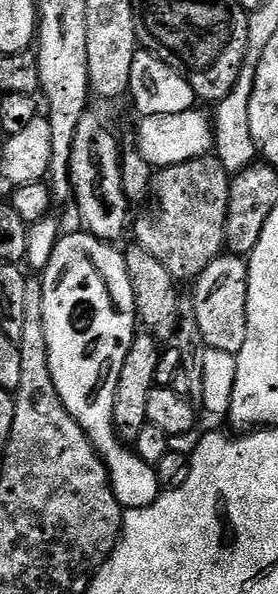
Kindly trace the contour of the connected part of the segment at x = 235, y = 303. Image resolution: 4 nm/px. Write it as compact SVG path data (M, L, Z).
M220 253L194 280L195 292L191 295L190 314L195 316L197 329L201 331L204 345L221 349L234 355L242 352L247 332L247 294L249 293L249 273L247 259L241 255Z

